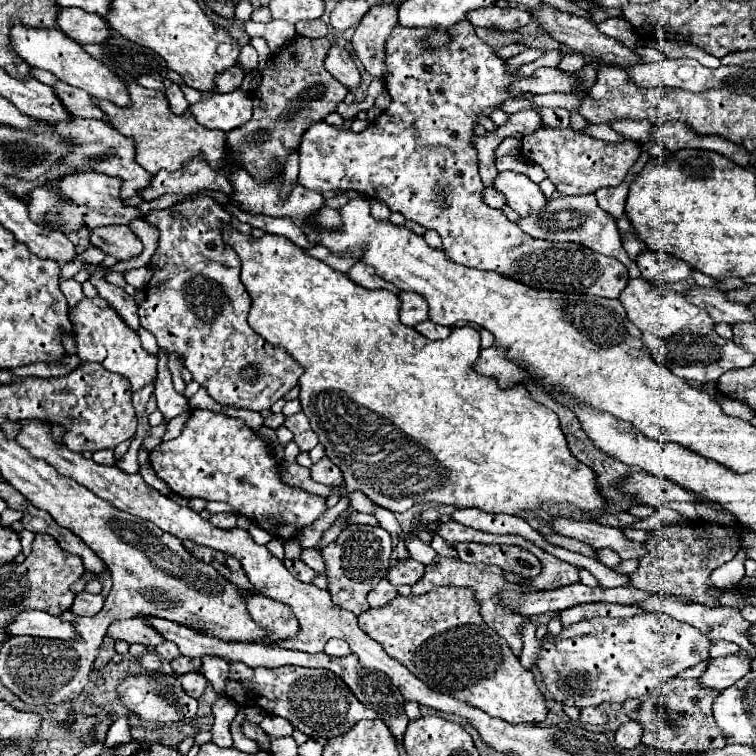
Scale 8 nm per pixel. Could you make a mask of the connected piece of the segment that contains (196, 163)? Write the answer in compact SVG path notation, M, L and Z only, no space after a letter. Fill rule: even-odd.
M193 158L184 163L181 170L161 170L151 178L151 186L141 192L145 200L159 198L161 194L197 194L201 190L219 190L231 194L233 186L225 172L209 168L203 158Z

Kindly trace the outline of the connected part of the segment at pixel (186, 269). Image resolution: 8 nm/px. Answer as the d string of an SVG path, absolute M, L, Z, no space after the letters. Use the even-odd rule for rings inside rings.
M199 196L171 210L153 210L147 214L147 222L159 228L161 238L157 252L149 260L153 278L147 284L145 302L139 306L141 326L155 334L161 348L183 356L193 380L205 386L215 402L231 408L269 410L299 384L303 366L283 348L273 348L269 342L261 340L247 324L251 296L241 284L239 266L219 262L219 252L223 252L221 224L225 222L225 212L219 206L209 210L209 204L213 204L213 198ZM247 364L255 364L263 376L259 374L253 382L241 380L239 370Z

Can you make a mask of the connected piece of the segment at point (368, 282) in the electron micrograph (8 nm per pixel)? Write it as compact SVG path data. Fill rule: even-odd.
M353 264L353 268L349 268L347 270L347 276L355 282L355 284L359 284L359 286L363 286L363 288L387 288L387 290L391 290L391 292L399 292L391 282L385 282L383 278L379 278L371 268L367 268L367 266L363 266L363 264Z

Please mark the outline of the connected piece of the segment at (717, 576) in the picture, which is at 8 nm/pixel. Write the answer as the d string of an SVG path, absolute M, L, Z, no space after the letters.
M741 548L731 562L727 562L727 564L723 564L723 566L719 566L719 568L713 570L711 582L713 582L717 588L721 588L721 590L737 588L739 580L745 576L745 568L743 568L745 558L747 558L747 554L745 554L745 550Z

